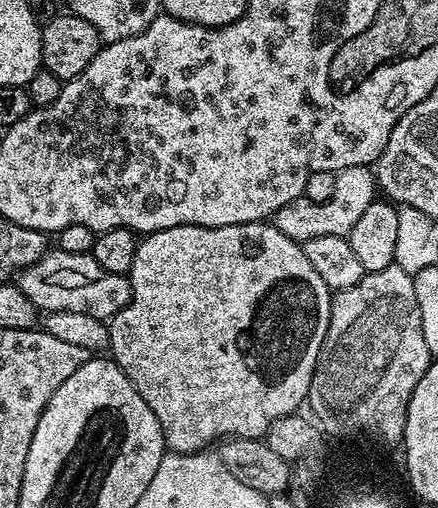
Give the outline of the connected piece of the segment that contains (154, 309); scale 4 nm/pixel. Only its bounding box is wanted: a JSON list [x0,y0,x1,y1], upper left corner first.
[109,221,332,454]

